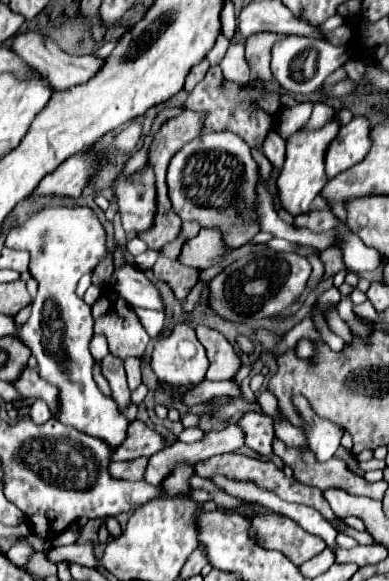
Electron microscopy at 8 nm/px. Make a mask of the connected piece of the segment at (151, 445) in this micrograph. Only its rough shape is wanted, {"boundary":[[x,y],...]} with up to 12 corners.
{"boundary":[[143,421],[129,423],[125,441],[111,459],[151,457],[165,447],[159,433]]}

